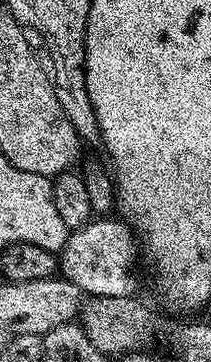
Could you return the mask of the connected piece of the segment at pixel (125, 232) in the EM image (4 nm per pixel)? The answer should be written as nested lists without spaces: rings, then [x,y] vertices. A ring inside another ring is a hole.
[[[99,216],[79,230],[70,231],[67,243],[57,254],[58,273],[75,284],[84,295],[93,298],[126,298],[136,293],[135,278],[127,273],[135,262],[137,238],[130,225],[113,219]]]

